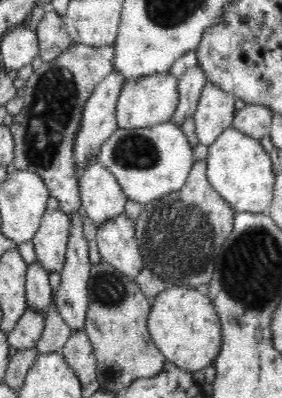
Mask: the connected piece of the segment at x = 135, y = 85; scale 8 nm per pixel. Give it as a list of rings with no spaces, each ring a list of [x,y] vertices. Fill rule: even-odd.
[[[168,71],[129,80],[123,86],[116,103],[115,116],[118,128],[131,130],[167,122],[174,114],[178,102],[177,79]]]

